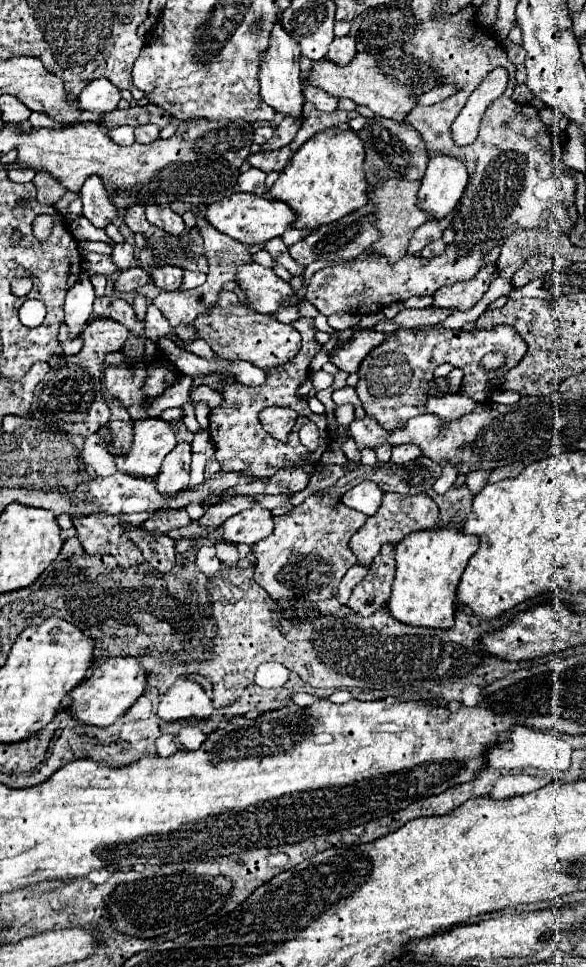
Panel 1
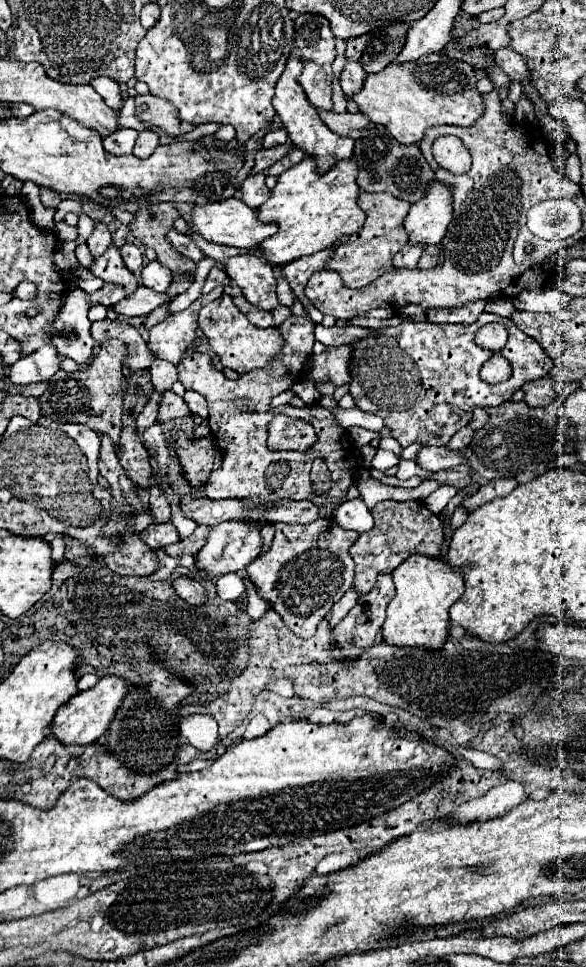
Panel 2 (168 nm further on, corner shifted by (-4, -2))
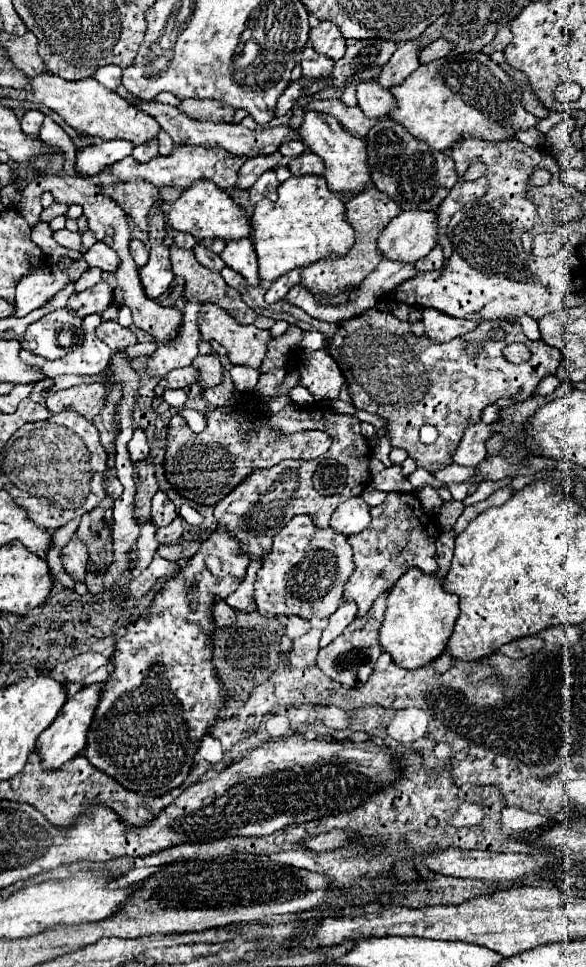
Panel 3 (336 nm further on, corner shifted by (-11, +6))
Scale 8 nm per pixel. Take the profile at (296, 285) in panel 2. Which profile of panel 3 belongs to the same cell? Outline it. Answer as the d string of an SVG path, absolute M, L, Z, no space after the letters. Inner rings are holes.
M288 271L288 275L282 275L280 279L276 279L276 281L270 285L270 289L266 291L266 295L264 295L266 303L272 305L272 303L282 301L282 299L286 297L286 293L288 293L294 285L298 285L300 273L302 273L302 271Z

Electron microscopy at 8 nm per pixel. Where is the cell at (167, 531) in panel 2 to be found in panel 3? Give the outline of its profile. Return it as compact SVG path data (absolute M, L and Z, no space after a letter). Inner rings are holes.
M176 517L168 527L162 527L156 531L156 539L160 543L176 543L182 539L182 535L184 535L184 523L180 517Z

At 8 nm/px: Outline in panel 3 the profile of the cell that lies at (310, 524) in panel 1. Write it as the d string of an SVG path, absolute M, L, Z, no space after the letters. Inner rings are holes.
M296 515L286 523L284 529L278 531L274 537L274 547L272 553L262 561L262 567L256 577L256 607L260 615L264 617L290 617L298 615L302 619L326 619L330 617L342 603L342 591L344 583L354 571L354 561L352 561L352 547L342 535L336 535L330 527L318 529L308 515Z

